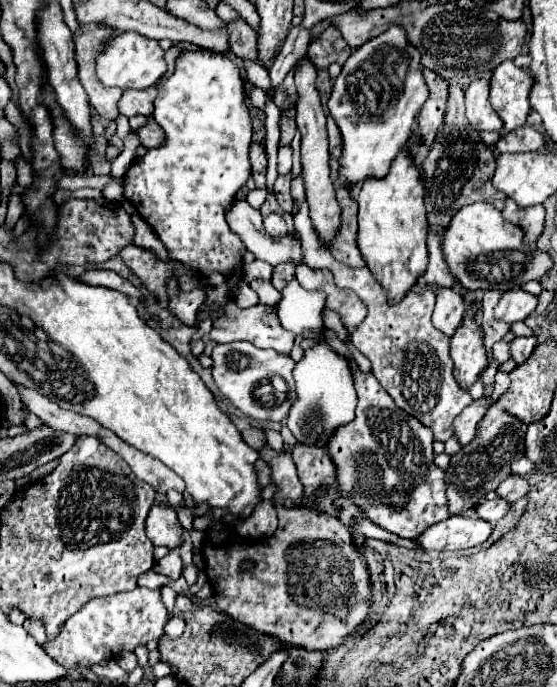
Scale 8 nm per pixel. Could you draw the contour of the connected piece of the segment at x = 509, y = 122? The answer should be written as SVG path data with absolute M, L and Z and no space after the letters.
M504 61L496 67L490 83L490 103L500 115L506 131L514 131L526 123L532 85L534 77L516 67L514 61Z

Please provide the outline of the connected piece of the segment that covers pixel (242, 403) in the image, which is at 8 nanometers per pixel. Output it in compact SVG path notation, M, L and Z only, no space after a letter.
M234 341L216 345L212 361L212 373L220 393L226 395L244 415L256 421L282 421L288 415L292 403L296 401L292 379L294 359L290 355L276 353L274 349L260 349L248 341Z

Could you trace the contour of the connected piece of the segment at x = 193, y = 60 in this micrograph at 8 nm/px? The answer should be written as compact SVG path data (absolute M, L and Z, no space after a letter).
M210 49L184 51L176 59L174 73L158 85L158 95L154 101L152 117L162 127L166 137L160 147L152 147L144 157L134 159L122 177L124 197L136 207L138 215L148 225L152 225L158 239L166 245L168 257L190 267L200 279L200 289L206 293L206 301L200 305L198 313L202 309L224 307L230 299L234 299L242 281L242 257L246 249L238 235L230 231L226 223L226 209L230 209L238 189L246 185L252 173L248 159L248 147L252 141L252 115L246 99L248 93L244 89L240 67L234 65L228 55Z

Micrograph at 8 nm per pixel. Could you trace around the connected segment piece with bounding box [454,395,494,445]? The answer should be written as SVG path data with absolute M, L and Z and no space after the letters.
M484 395L484 397L480 397L478 401L474 401L470 407L466 407L466 409L456 417L456 421L454 421L454 433L458 435L460 445L466 445L466 443L472 441L472 437L474 437L474 433L476 433L478 421L486 415L486 411L488 411L488 407L490 407L492 403L494 403L492 397L490 397L490 395Z

